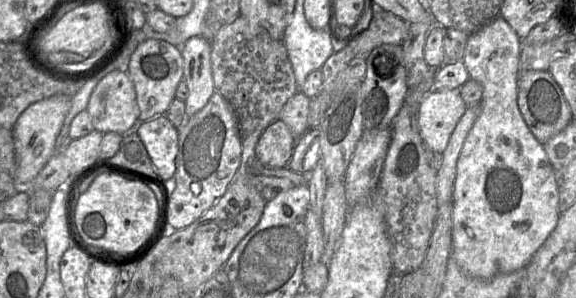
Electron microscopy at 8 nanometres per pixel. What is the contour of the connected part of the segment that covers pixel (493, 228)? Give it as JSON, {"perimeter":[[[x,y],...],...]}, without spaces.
{"perimeter":[[[497,16],[495,19],[474,33],[469,34],[462,58],[462,62],[469,73],[469,77],[477,81],[482,86],[483,92],[479,104],[479,115],[464,141],[463,147],[457,160],[456,176],[452,194],[452,243],[450,256],[454,259],[454,261],[464,273],[476,278],[489,279],[499,274],[508,274],[515,271],[522,271],[527,266],[536,251],[549,237],[559,220],[558,188],[553,167],[543,148],[543,144],[541,144],[528,129],[517,105],[519,56],[521,47],[522,40],[517,36],[517,34],[503,17]]]}

